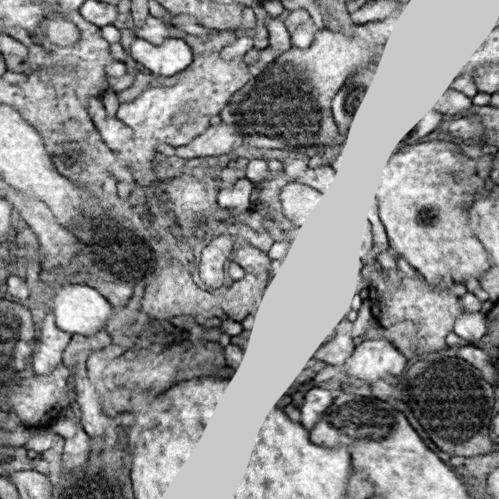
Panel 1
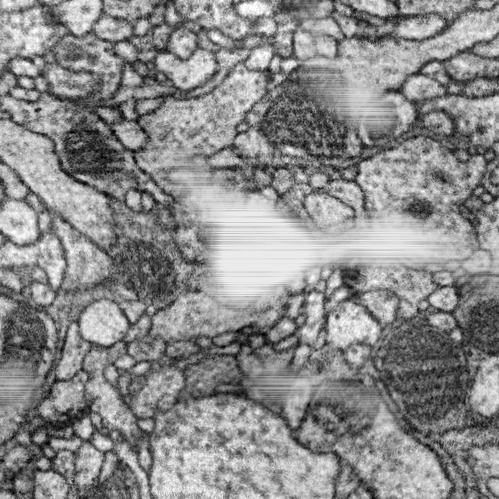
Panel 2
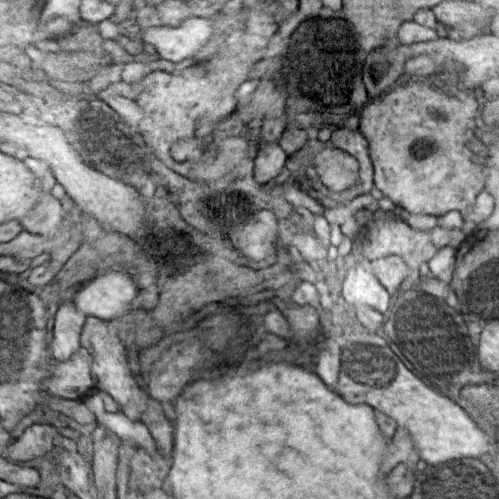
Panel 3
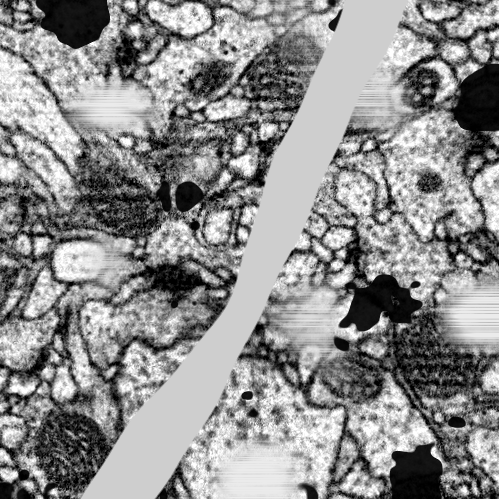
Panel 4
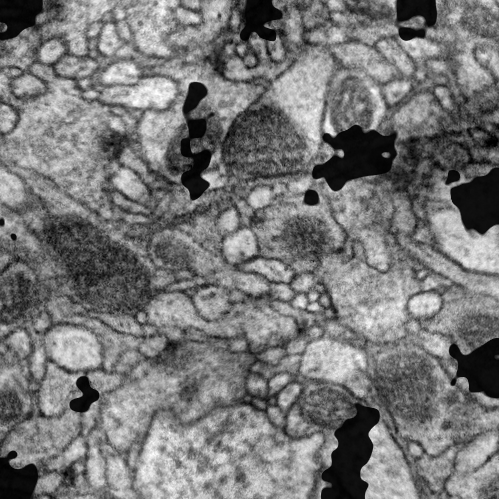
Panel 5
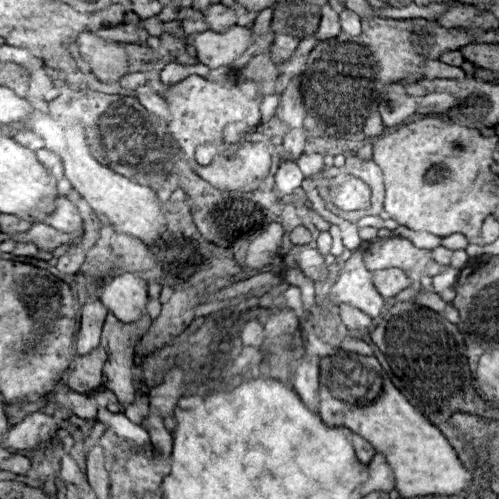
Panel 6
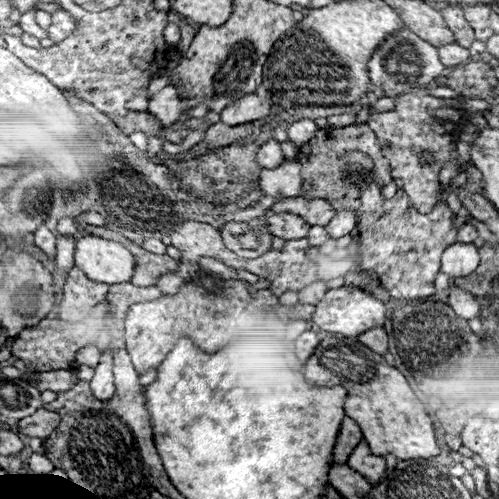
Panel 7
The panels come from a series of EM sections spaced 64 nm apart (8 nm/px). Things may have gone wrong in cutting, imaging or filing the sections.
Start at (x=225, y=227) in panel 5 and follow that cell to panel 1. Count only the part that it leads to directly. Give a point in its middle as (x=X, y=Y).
(x=230, y=176)

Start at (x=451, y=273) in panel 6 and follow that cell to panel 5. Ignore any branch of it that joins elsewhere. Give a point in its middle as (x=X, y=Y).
(x=425, y=304)

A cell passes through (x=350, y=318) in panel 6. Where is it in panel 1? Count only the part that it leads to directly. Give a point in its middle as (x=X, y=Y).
(x=384, y=386)

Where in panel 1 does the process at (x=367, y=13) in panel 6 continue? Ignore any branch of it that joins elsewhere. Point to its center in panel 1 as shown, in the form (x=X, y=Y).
(x=298, y=18)

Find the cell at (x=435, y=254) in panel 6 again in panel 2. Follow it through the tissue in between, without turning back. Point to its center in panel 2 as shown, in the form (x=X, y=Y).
(x=444, y=279)

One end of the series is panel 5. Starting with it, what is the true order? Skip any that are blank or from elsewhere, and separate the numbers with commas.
5, 7, 4, 1, 2, 3, 6

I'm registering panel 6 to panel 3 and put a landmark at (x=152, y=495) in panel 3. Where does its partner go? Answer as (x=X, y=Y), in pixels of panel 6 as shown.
(x=146, y=498)

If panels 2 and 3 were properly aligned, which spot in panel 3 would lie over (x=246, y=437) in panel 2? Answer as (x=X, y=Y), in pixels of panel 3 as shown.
(x=282, y=401)

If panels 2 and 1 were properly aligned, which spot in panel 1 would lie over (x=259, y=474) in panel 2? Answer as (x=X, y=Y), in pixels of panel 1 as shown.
(x=278, y=479)

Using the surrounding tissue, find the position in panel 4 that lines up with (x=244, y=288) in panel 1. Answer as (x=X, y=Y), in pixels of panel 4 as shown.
(x=289, y=272)

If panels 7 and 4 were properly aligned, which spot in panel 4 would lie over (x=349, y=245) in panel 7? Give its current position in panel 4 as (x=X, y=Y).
(x=348, y=257)

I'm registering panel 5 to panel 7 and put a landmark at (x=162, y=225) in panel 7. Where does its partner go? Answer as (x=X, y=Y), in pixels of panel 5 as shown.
(x=138, y=302)

